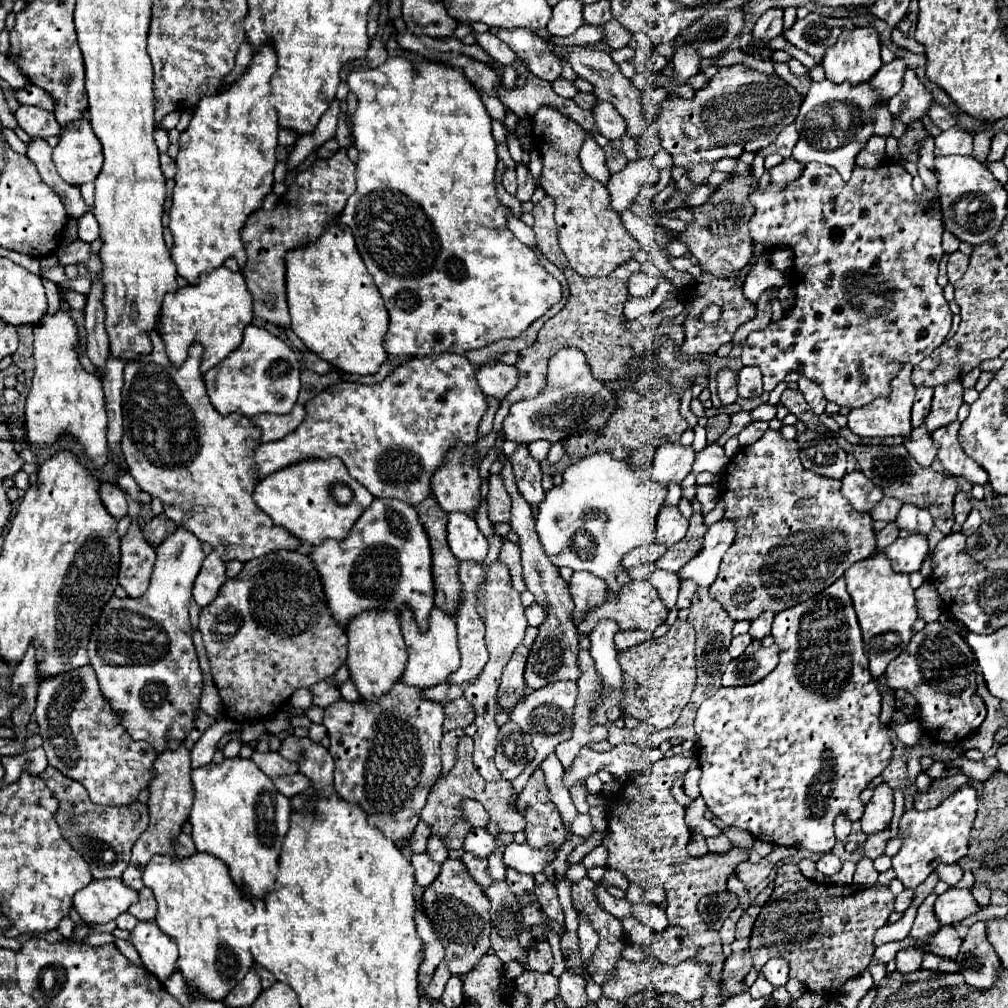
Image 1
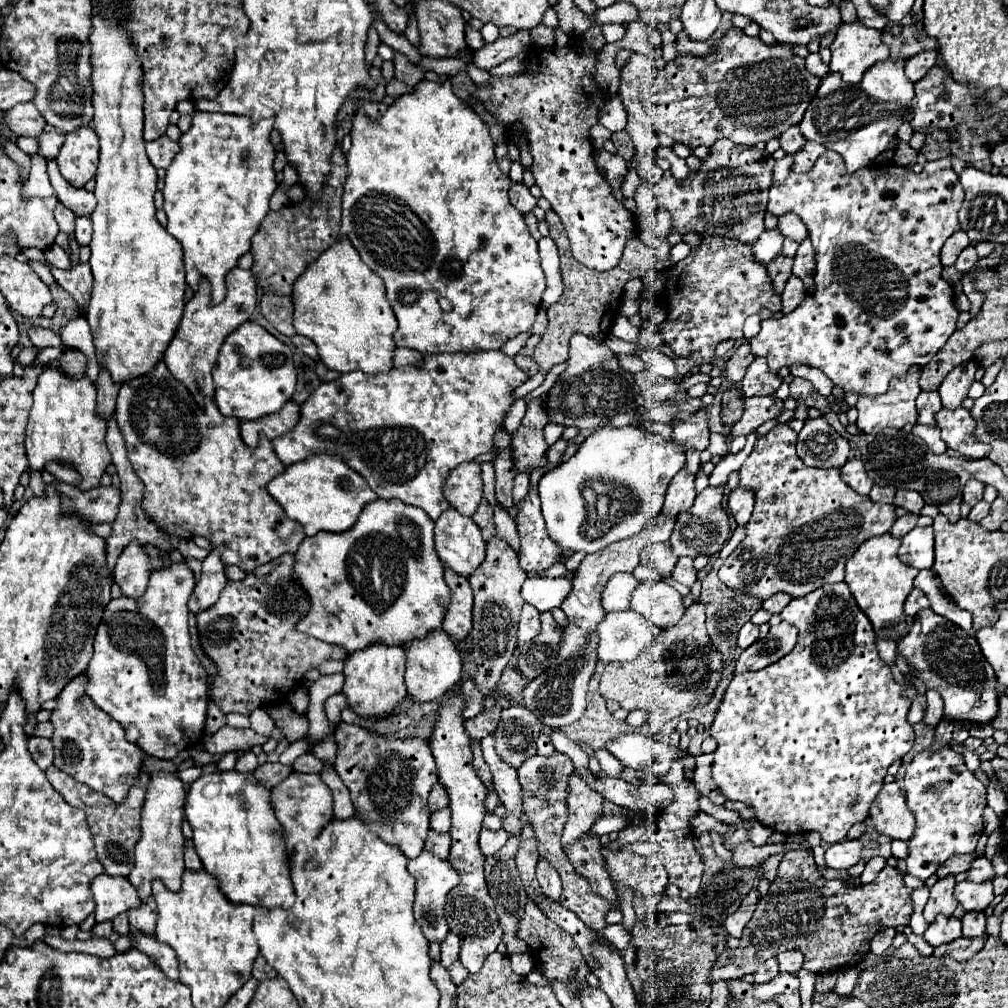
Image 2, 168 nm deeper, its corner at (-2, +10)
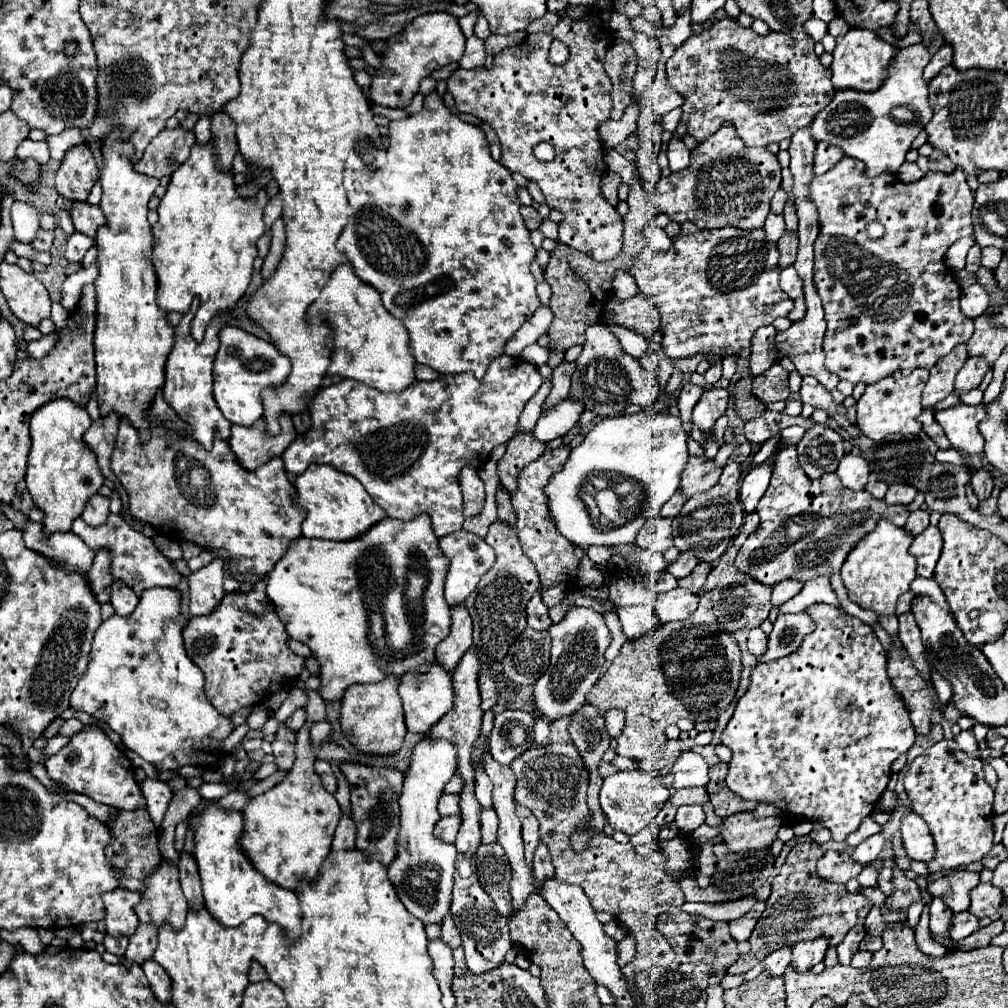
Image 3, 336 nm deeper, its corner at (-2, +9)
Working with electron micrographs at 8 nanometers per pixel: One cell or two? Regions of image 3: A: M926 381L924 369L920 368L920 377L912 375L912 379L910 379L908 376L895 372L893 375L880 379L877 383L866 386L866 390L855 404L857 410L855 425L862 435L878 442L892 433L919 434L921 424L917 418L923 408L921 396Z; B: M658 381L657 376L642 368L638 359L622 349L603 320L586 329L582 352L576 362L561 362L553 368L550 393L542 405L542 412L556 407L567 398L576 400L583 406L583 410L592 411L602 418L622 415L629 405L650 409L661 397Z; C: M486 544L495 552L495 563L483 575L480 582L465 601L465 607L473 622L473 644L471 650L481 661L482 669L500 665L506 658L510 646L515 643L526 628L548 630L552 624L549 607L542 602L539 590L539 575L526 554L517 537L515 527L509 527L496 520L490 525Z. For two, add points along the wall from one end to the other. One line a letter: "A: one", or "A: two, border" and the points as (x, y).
A: one
B: two, border (575, 362), (570, 376), (568, 397)
C: two, border (538, 592), (526, 603), (525, 620), (527, 627)

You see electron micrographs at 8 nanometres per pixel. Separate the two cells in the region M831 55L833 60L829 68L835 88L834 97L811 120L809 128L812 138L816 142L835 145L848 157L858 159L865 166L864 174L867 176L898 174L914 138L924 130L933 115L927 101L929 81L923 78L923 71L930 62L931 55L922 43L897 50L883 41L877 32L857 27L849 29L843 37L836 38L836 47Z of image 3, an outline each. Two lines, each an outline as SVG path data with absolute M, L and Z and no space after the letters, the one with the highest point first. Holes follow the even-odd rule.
M852 27L845 35L836 38L836 47L832 52L832 85L835 90L854 89L856 91L874 91L885 79L887 67L897 49L883 41L877 32L871 29Z
M922 43L898 49L887 67L883 83L874 91L835 90L830 103L809 124L812 138L835 145L848 157L858 159L865 166L867 176L898 174L914 138L933 115L927 101L929 81L923 78L930 58Z

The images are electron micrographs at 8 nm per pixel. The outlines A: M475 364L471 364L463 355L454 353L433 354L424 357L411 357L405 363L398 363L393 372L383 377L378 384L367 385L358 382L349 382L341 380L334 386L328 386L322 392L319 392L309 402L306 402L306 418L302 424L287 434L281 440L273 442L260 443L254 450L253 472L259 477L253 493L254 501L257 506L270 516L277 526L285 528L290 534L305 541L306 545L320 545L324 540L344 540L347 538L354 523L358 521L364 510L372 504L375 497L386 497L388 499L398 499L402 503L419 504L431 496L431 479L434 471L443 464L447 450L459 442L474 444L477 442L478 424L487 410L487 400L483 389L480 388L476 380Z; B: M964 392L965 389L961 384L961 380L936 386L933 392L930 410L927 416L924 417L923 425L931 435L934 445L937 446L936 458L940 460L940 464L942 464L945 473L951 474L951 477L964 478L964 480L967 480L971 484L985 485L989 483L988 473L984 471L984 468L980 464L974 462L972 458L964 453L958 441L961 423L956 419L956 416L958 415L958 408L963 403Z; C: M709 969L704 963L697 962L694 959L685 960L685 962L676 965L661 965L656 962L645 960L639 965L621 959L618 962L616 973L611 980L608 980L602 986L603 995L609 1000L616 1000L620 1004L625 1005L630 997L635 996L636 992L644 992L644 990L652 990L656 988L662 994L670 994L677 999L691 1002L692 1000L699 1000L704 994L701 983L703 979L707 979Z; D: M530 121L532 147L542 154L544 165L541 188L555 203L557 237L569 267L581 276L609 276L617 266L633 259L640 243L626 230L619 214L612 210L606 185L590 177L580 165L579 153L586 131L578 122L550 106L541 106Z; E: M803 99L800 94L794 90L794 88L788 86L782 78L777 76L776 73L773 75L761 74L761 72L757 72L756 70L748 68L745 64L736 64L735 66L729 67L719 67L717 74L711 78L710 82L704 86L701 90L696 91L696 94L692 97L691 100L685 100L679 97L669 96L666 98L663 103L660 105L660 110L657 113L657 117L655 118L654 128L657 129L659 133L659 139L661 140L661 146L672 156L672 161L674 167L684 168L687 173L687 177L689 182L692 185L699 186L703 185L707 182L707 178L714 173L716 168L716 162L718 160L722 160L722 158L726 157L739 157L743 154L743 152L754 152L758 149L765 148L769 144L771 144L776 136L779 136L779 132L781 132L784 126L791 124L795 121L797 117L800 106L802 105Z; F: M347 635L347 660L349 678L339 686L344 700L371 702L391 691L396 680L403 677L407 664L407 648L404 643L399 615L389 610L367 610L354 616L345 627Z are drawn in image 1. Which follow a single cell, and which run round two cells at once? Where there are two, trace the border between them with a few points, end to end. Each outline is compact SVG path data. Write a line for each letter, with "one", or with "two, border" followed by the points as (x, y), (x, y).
A: two, border (259, 479), (279, 467), (305, 457), (335, 456), (347, 471), (375, 496)
B: two, border (956, 419), (937, 427), (930, 434)
C: one
D: one
E: one
F: two, border (349, 677), (355, 687), (361, 698)

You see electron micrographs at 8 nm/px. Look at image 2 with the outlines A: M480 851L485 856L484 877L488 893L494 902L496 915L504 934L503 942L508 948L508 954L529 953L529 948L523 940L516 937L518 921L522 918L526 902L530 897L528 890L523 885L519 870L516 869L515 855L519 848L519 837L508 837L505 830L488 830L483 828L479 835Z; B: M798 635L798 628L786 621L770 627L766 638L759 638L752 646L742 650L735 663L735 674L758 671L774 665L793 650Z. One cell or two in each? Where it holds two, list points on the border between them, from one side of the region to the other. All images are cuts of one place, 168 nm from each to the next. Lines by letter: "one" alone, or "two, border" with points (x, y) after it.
A: two, border (509, 837), (495, 853), (485, 857)
B: one

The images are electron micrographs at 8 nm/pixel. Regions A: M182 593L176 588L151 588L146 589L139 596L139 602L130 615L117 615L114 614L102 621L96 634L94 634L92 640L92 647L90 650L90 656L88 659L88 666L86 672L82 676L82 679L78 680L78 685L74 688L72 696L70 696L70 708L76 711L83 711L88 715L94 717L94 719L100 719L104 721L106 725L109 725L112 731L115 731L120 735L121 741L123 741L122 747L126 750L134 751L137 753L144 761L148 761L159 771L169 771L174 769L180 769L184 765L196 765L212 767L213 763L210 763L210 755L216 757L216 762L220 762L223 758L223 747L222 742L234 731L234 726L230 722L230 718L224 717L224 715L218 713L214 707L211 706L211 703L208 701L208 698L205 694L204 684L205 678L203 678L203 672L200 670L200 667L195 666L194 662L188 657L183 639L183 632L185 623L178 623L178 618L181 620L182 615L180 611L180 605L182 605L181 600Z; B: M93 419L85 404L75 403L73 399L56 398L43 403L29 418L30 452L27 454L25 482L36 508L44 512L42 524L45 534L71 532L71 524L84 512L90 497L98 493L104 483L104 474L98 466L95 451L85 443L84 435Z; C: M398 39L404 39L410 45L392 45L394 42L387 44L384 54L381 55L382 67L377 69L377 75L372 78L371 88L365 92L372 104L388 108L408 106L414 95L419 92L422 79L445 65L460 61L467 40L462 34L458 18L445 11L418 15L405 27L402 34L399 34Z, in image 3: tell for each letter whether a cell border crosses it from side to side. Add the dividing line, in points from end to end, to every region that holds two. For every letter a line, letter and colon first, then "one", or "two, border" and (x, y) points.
A: one
B: one
C: one

